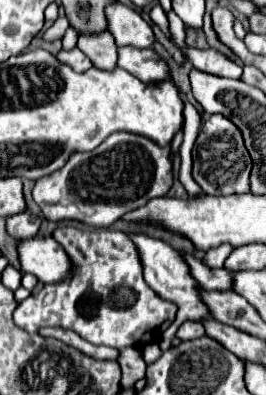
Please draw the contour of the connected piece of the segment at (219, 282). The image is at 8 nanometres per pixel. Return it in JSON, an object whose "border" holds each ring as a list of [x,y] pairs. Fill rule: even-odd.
{"border":[[[186,256],[186,262],[192,270],[192,276],[198,280],[200,286],[204,286],[204,290],[218,290],[218,292],[226,292],[232,290],[230,288],[230,272],[224,268],[206,268],[200,260],[196,260],[194,256]]]}

